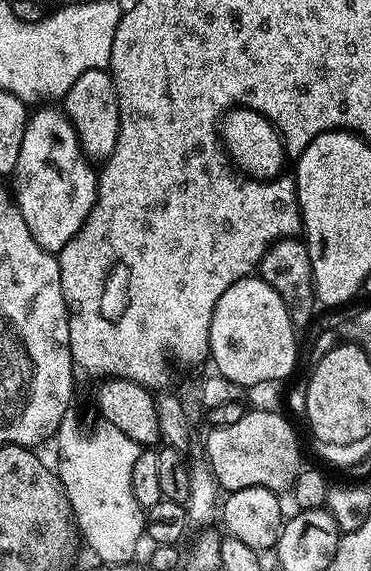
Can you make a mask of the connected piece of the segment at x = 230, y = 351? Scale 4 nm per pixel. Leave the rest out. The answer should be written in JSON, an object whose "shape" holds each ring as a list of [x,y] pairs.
{"shape":[[[257,275],[242,277],[229,287],[229,291],[225,291],[225,295],[221,295],[221,299],[217,299],[217,307],[213,311],[209,327],[209,357],[212,362],[215,360],[214,372],[244,387],[268,379],[286,382],[295,369],[295,336],[296,327],[289,319],[289,311],[285,311],[285,303],[281,303],[281,295],[277,295],[277,291]]]}

